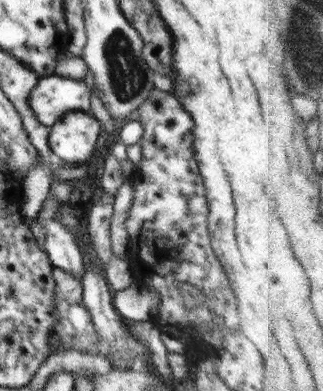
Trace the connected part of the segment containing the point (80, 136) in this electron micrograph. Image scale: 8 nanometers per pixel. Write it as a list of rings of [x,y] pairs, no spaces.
[[[71,111],[50,128],[49,148],[61,164],[89,165],[101,131],[91,112]]]

